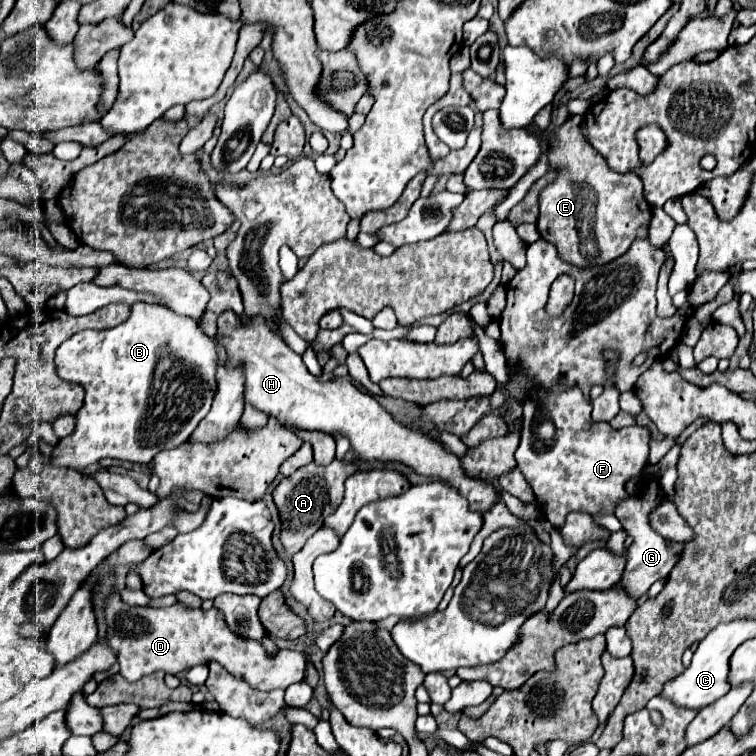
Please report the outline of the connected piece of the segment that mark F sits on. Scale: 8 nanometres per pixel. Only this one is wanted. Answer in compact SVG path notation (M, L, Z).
M578 386L562 392L534 388L522 402L522 442L516 450L516 462L534 490L542 514L556 528L574 510L612 514L614 504L628 496L624 484L642 472L648 460L648 429L634 425L614 430L594 422L590 412L592 404Z

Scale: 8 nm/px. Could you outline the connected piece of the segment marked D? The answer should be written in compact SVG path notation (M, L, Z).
M114 594L108 598L106 604L106 622L108 622L108 642L114 650L118 650L118 664L120 664L120 674L128 682L136 682L146 674L152 674L156 670L162 670L166 674L180 674L186 672L188 668L196 664L208 664L210 660L218 660L230 674L246 680L252 688L256 690L274 690L274 688L288 688L294 682L304 680L304 668L306 668L306 658L300 652L294 650L280 650L278 656L268 658L266 652L262 652L262 646L254 640L242 640L240 636L234 636L228 628L222 616L218 616L216 608L210 608L208 612L202 612L200 608L188 610L180 602L168 608L130 608L122 604L120 594Z

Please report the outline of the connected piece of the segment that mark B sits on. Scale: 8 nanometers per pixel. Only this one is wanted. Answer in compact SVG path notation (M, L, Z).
M138 302L132 306L130 318L110 330L82 330L70 340L62 342L56 350L56 372L64 380L74 380L84 386L86 398L84 406L76 416L76 430L72 436L62 438L54 448L50 464L60 468L76 468L98 462L102 458L118 458L136 464L148 464L158 452L172 450L184 444L196 424L210 412L212 398L216 392L216 350L214 340L204 334L204 330L188 320L188 316L178 316L166 306L152 306Z

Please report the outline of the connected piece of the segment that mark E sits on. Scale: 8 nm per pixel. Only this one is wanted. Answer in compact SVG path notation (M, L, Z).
M572 116L548 136L548 144L550 144L548 172L554 170L556 178L544 190L540 190L540 196L538 196L540 216L536 224L538 224L540 236L556 244L560 256L566 262L574 266L600 266L622 256L630 248L634 238L648 236L652 208L646 204L646 198L642 194L642 180L638 180L638 176L634 176L632 172L628 174L610 172L602 156L598 156L598 152L594 152L594 148L586 144L586 138L582 136L582 128L584 128L584 116Z

